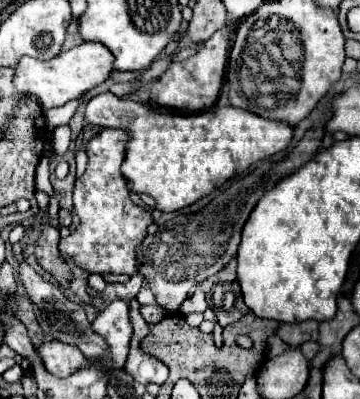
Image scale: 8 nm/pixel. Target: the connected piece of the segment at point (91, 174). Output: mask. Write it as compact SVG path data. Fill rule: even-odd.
M101 129L97 135L93 135L87 143L87 169L85 173L75 181L73 191L73 205L75 213L81 219L79 229L61 239L59 251L63 257L71 257L77 267L81 267L87 273L127 273L135 275L135 249L145 239L145 229L153 223L151 213L137 207L131 197L127 183L121 175L121 163L125 159L127 149L127 133L115 131L115 129Z

